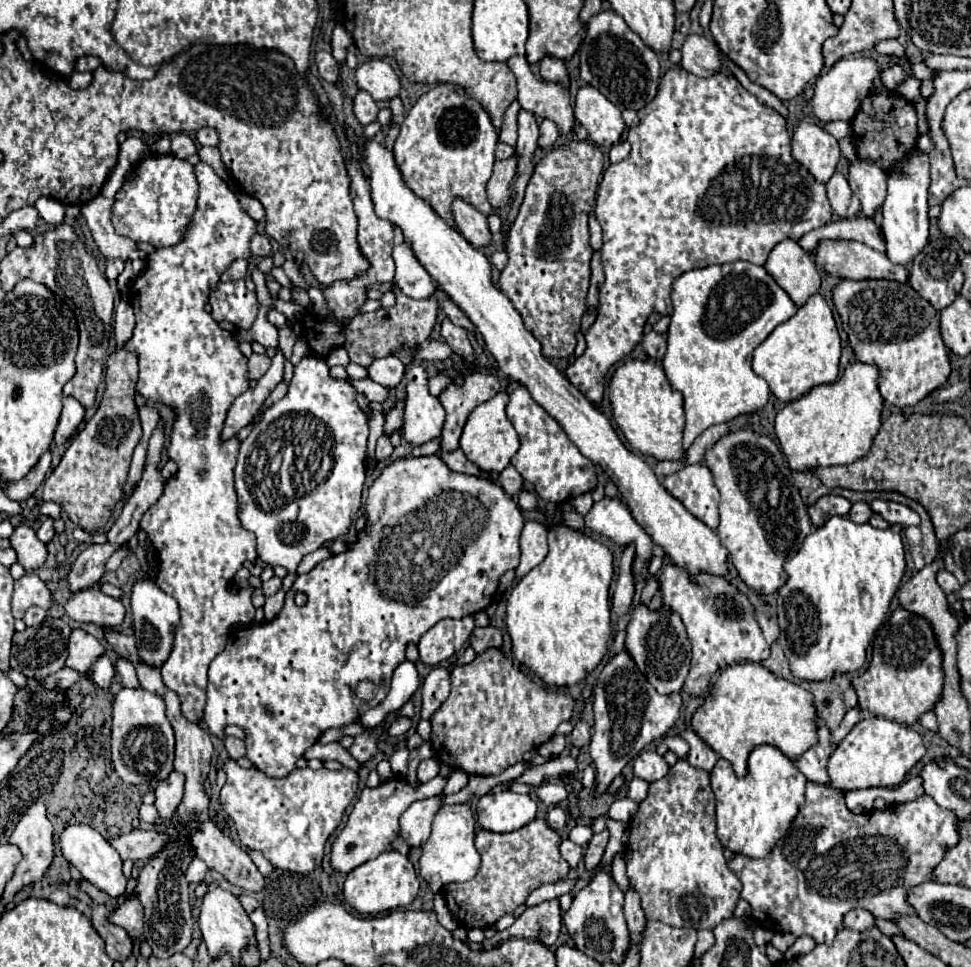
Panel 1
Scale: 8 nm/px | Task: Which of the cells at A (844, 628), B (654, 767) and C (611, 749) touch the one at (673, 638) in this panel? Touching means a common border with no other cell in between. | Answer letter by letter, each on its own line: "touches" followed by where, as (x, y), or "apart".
A: apart
B: apart
C: touches (645, 675)

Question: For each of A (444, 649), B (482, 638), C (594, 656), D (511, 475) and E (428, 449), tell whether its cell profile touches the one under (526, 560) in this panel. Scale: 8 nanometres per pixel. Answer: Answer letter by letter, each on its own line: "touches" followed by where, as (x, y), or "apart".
A: apart
B: apart
C: touches (542, 559)
D: apart
E: apart

